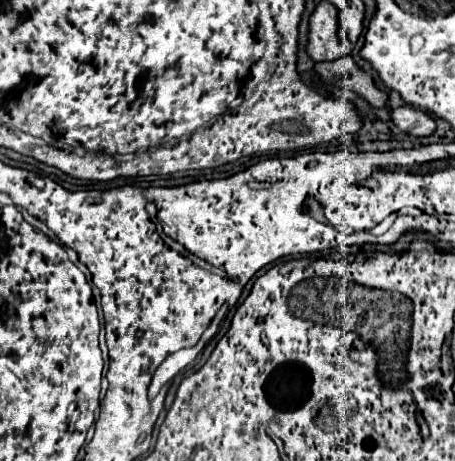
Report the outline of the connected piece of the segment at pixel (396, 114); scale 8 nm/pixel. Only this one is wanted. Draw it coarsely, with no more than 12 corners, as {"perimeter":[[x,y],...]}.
{"perimeter":[[407,105],[391,111],[391,121],[407,135],[431,135],[431,115]]}

